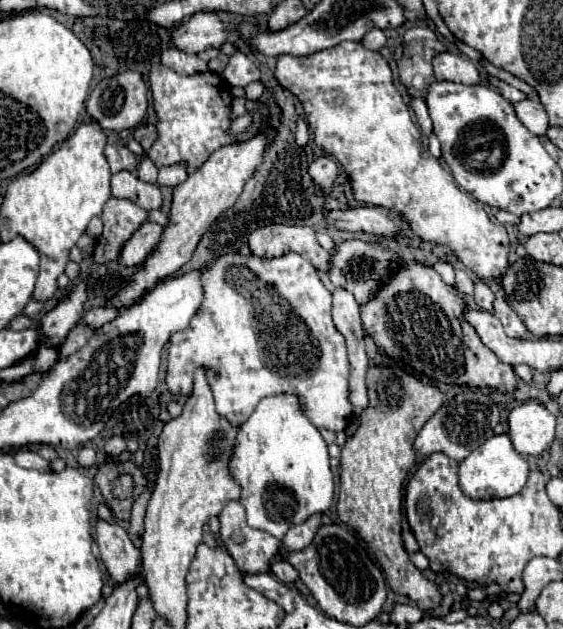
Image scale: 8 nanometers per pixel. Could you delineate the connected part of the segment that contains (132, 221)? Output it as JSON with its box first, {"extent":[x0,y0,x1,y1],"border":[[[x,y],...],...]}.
{"extent":[93,198,149,264],"border":[[[109,198],[103,206],[103,234],[99,236],[93,252],[97,264],[107,264],[117,260],[123,244],[133,236],[133,232],[147,220],[149,212],[139,208],[131,200]]]}

